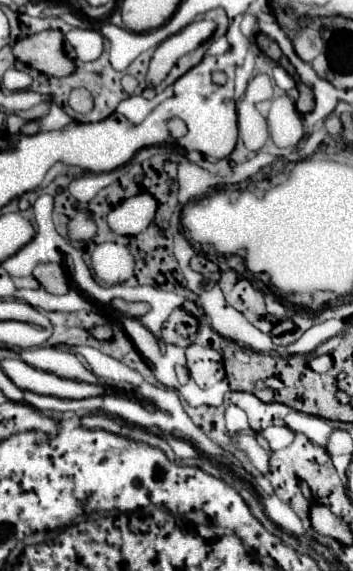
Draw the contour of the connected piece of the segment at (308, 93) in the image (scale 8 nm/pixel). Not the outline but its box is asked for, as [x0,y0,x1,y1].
[297,84,315,114]

